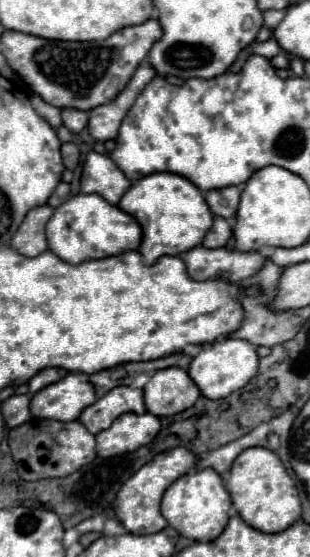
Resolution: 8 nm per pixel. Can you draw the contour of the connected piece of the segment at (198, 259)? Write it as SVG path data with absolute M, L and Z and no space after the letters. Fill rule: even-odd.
M195 246L183 256L189 276L193 280L209 280L209 278L227 278L231 282L243 282L257 274L265 256L261 252L239 252L227 248L203 248Z

